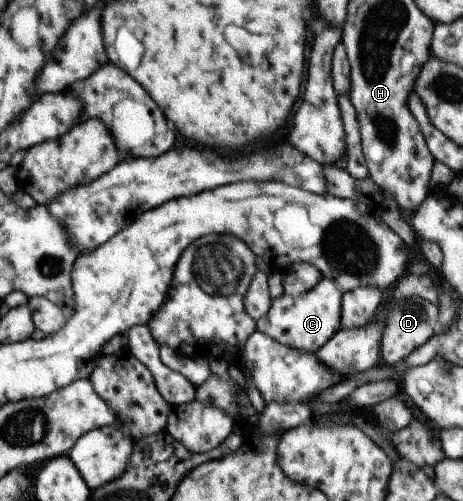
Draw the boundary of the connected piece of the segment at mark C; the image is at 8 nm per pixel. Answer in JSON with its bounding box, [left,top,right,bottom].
[255,278,342,354]

